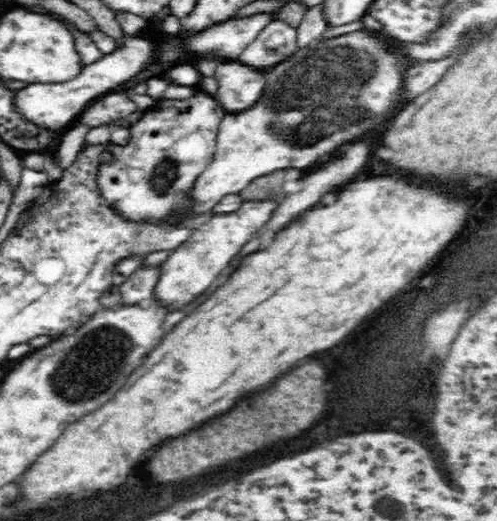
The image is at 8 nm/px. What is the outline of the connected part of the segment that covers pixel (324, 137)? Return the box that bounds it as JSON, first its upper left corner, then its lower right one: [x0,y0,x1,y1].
[191,30,404,215]

